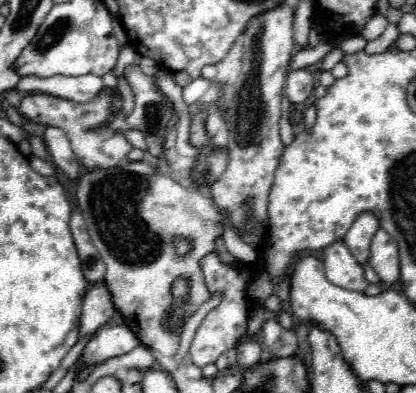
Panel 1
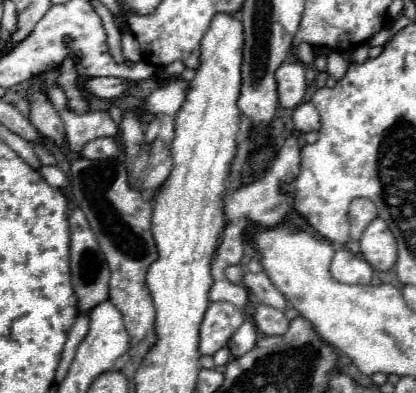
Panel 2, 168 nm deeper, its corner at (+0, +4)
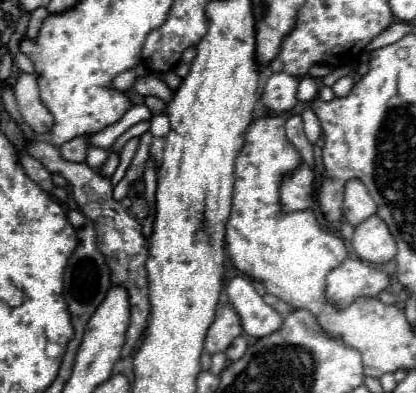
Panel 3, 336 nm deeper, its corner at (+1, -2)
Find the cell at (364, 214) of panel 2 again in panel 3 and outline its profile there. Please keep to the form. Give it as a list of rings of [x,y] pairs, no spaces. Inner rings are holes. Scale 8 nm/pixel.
[[[347,180],[345,184],[345,200],[343,214],[353,226],[359,226],[365,218],[377,212],[377,204],[373,202],[367,186],[361,180]]]

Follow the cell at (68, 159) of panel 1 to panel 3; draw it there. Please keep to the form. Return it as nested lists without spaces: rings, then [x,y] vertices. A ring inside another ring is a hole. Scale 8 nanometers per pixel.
[[[21,72],[15,86],[13,86],[15,98],[17,98],[17,106],[19,112],[23,116],[23,120],[37,132],[37,134],[47,134],[53,126],[53,116],[51,112],[43,106],[41,98],[39,98],[39,86],[37,86],[37,78],[33,74],[25,74]]]

